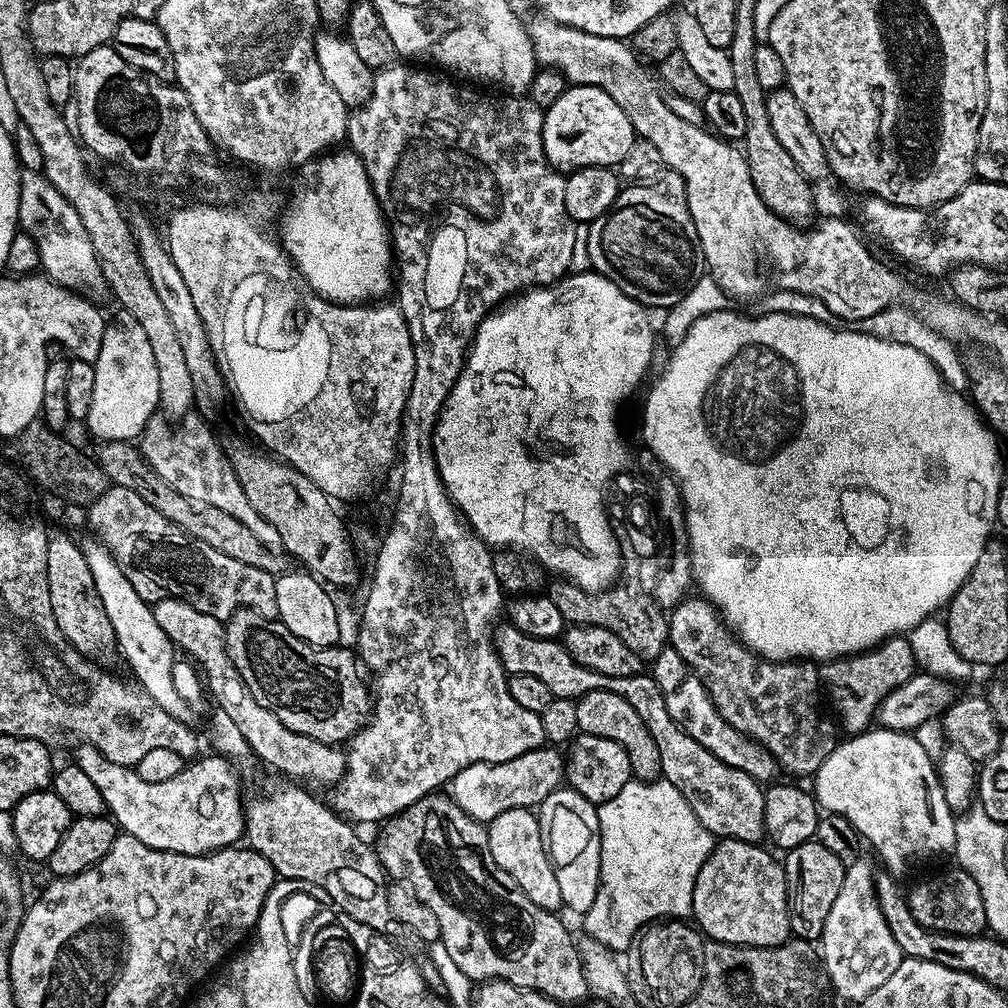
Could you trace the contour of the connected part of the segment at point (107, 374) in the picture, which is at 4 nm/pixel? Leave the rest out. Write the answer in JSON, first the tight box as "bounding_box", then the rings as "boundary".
{"bounding_box":[84,309,159,443],"boundary":[[[123,309],[107,321],[98,358],[93,362],[94,389],[84,421],[101,443],[139,439],[159,407],[158,366],[143,327]]]}

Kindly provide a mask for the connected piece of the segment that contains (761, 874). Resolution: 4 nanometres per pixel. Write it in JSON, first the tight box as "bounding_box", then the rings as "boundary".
{"bounding_box":[692,839,792,948],"boundary":[[[721,839],[694,882],[692,916],[700,931],[722,944],[773,948],[792,936],[784,865],[760,844]]]}

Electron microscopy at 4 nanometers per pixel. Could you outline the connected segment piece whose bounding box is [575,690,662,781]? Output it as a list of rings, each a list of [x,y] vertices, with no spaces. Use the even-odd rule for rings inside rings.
[[[594,690],[579,697],[576,703],[580,732],[592,737],[608,738],[618,742],[630,758],[632,775],[637,780],[655,780],[661,777],[661,759],[658,746],[650,735],[645,722],[639,717],[634,706],[613,691]]]

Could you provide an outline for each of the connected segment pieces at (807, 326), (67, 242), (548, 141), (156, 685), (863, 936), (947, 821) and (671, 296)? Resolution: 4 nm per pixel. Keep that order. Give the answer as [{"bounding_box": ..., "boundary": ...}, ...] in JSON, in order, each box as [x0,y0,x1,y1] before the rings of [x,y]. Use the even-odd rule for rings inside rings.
[{"bounding_box":[644,310,1002,662],"boundary":[[[734,310],[706,313],[698,318],[682,338],[682,344],[671,349],[672,357],[664,368],[664,373],[652,384],[648,397],[644,400],[644,440],[647,447],[664,463],[672,477],[680,483],[680,493],[684,496],[684,517],[688,523],[688,541],[692,551],[692,579],[695,587],[701,588],[703,599],[708,600],[718,609],[725,624],[735,632],[736,637],[749,650],[766,660],[810,660],[825,662],[842,659],[844,656],[858,655],[878,647],[885,640],[897,634],[909,634],[919,623],[928,617],[935,617],[948,603],[956,597],[956,592],[964,585],[968,575],[974,570],[978,558],[982,558],[984,549],[989,547],[988,535],[998,524],[998,500],[1002,474],[1000,474],[1000,444],[996,441],[997,433],[986,423],[975,404],[967,395],[959,396],[951,392],[940,381],[941,373],[935,364],[926,358],[914,346],[906,346],[902,342],[890,342],[877,336],[871,336],[859,330],[847,332],[847,327],[831,328],[831,323],[815,320],[812,317],[795,316],[788,313],[763,313],[756,316],[743,316]]]},{"bounding_box":[17,170,104,291],"boundary":[[[35,170],[21,173],[17,196],[19,198],[19,227],[36,239],[40,266],[43,273],[53,282],[68,289],[90,288],[103,291],[104,275],[96,260],[94,246],[82,218],[62,194],[58,194],[53,184]]]},{"bounding_box":[542,84,637,174],"boundary":[[[593,84],[568,86],[544,113],[542,146],[548,161],[561,174],[590,166],[618,166],[637,139],[630,118],[626,118],[626,110],[622,110],[622,106],[618,106],[618,102],[614,102],[606,90]]]},{"bounding_box":[82,538,189,721],"boundary":[[[88,538],[88,541],[83,541],[82,547],[86,563],[90,566],[90,573],[94,576],[94,586],[97,587],[98,597],[102,600],[103,609],[106,610],[106,615],[114,628],[116,647],[119,654],[124,655],[129,670],[136,675],[135,683],[143,688],[146,694],[150,694],[150,698],[154,698],[154,702],[158,702],[158,706],[162,706],[166,714],[187,721],[189,719],[188,704],[180,697],[175,684],[176,676],[172,673],[174,645],[172,639],[166,634],[166,630],[162,630],[162,626],[154,622],[152,604],[143,600],[138,590],[130,586],[130,578],[122,574],[118,562],[100,540]]]},{"bounding_box":[818,858,905,1002],"boundary":[[[867,858],[847,865],[842,878],[842,890],[834,898],[834,907],[826,917],[826,926],[818,941],[818,951],[828,976],[831,991],[849,1002],[865,1000],[905,960],[904,951],[894,942],[886,918],[882,918],[882,906],[876,897],[874,867]],[[840,995],[840,996],[839,996]]]},{"bounding_box":[814,727,957,878],"boundary":[[[877,727],[875,730],[867,730],[860,735],[849,735],[847,738],[841,739],[836,745],[836,749],[832,751],[826,758],[826,762],[822,762],[822,766],[818,766],[814,777],[814,795],[817,805],[825,813],[833,816],[845,816],[845,818],[856,827],[857,832],[865,841],[872,843],[874,851],[880,855],[880,860],[883,867],[886,869],[889,876],[903,878],[907,872],[912,872],[915,868],[920,868],[923,864],[928,864],[931,860],[936,860],[939,856],[944,856],[953,851],[956,846],[956,822],[957,817],[952,812],[950,806],[946,804],[946,798],[943,797],[943,788],[940,785],[937,776],[937,765],[932,763],[930,758],[926,756],[925,750],[918,744],[912,734],[906,732],[889,732],[887,728]]]},{"bounding_box":[586,170,706,310],"boundary":[[[671,170],[663,173],[660,182],[650,185],[636,182],[625,187],[613,202],[612,209],[587,225],[586,235],[589,265],[614,282],[622,294],[634,298],[649,310],[674,307],[706,272],[704,251],[696,233],[694,218],[690,218],[690,206],[686,202],[684,179]]]}]

